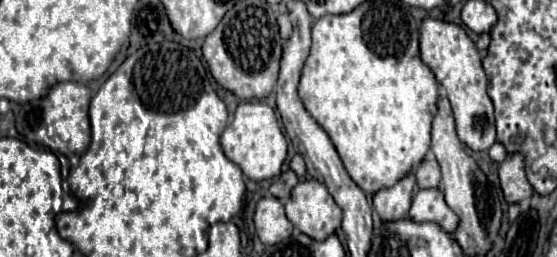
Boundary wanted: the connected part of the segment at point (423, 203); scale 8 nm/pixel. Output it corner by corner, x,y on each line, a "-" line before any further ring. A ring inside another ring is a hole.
441,188
419,190
413,198
409,218
415,222
437,222
449,234
457,228
457,214
445,204
445,196
441,196

